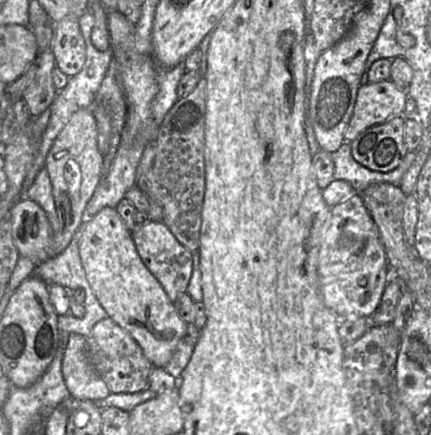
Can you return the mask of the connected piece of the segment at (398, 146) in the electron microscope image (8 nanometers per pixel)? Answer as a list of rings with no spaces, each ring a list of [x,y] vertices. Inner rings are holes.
[[[404,115],[367,128],[348,143],[353,158],[372,171],[387,173],[396,169],[409,151],[404,131]]]

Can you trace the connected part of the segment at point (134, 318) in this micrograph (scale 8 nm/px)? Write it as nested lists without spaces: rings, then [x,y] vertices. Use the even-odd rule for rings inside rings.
[[[105,207],[94,217],[86,218],[76,232],[76,236],[87,281],[106,311],[107,317],[130,334],[153,367],[165,367],[185,336],[187,323],[179,316],[174,303],[166,295],[160,283],[143,264],[133,242],[131,231],[126,228],[116,208]]]

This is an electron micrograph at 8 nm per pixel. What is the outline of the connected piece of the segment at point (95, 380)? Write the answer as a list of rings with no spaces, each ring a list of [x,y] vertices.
[[[69,335],[62,361],[63,378],[75,401],[101,401],[111,392],[91,363],[86,338]]]

